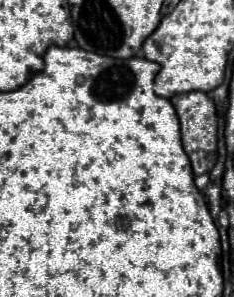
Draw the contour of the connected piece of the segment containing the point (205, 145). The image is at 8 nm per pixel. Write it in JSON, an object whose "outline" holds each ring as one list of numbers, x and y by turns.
{"outline":[[191,91,181,93,169,99,179,115,181,123,181,141,185,147,185,153,191,159,191,167,195,175,209,173,217,161,217,111,213,99,203,91]]}

